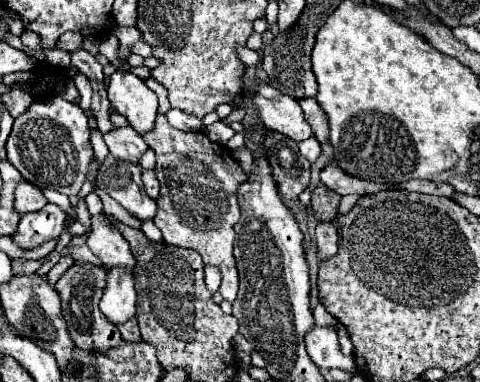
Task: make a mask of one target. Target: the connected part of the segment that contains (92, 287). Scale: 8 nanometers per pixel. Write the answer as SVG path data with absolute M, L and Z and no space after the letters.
M75 262L67 268L67 272L59 278L55 288L59 290L63 298L63 316L67 318L67 324L71 326L71 336L75 338L77 348L83 350L107 350L121 342L121 334L109 334L111 322L103 318L99 310L101 294L107 286L107 270L103 266L95 266L89 262Z

